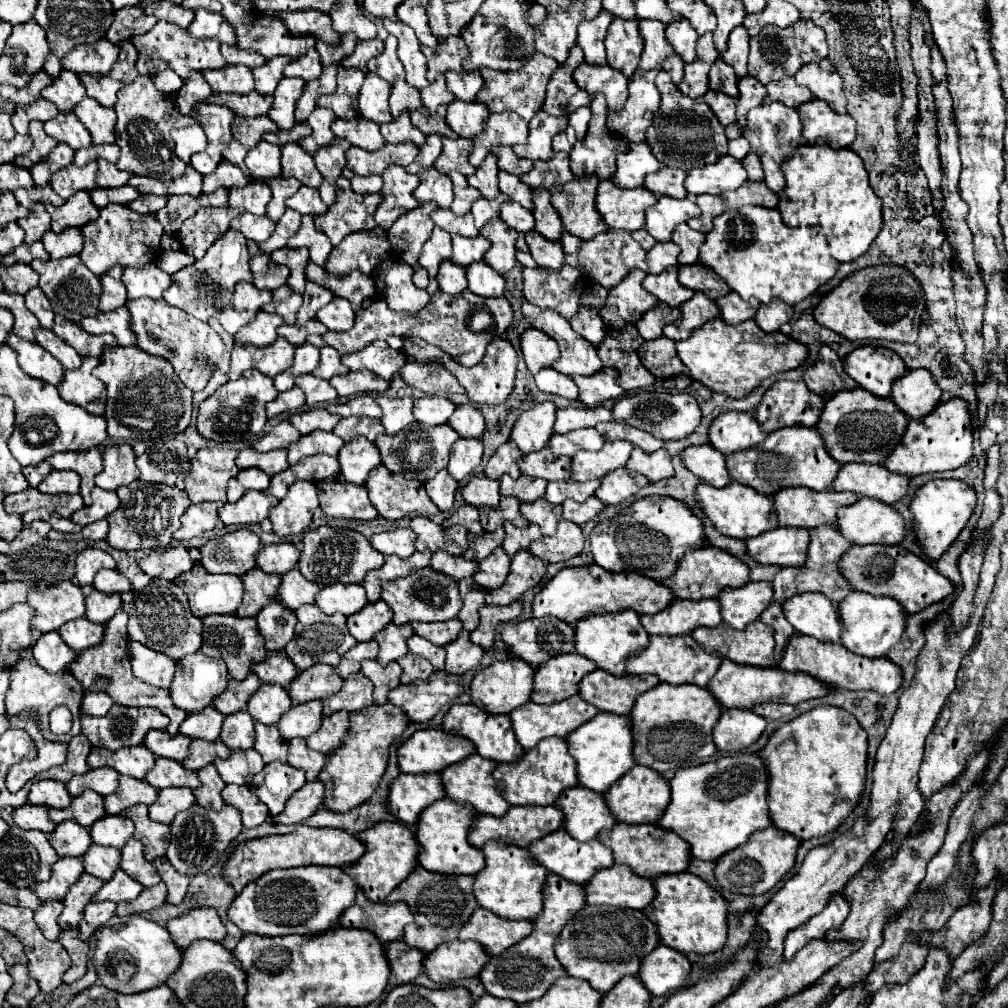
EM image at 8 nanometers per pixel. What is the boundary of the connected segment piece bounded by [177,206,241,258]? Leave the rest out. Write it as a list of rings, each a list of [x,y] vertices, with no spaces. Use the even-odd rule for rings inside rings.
[[[229,206],[223,208],[199,208],[195,216],[191,216],[183,228],[179,228],[177,238],[187,254],[201,258],[207,248],[229,230],[229,222],[239,216],[241,210],[233,210]]]

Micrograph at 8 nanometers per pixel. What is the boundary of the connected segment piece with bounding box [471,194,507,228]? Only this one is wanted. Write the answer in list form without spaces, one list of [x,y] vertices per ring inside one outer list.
[[[503,194],[495,196],[493,200],[487,200],[487,198],[481,196],[481,198],[473,204],[473,208],[471,208],[471,214],[475,216],[475,226],[481,228],[481,226],[485,226],[491,218],[499,216],[499,208],[501,208],[503,202],[507,202],[507,196],[503,196]]]

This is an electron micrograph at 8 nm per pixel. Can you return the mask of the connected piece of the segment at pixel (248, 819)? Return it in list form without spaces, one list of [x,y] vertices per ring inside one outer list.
[[[227,784],[221,792],[221,798],[225,800],[225,804],[235,806],[241,816],[243,816],[243,826],[245,828],[255,828],[259,824],[263,824],[269,818],[269,810],[265,808],[265,804],[255,796],[255,792],[251,792],[249,786],[237,786],[237,784]]]

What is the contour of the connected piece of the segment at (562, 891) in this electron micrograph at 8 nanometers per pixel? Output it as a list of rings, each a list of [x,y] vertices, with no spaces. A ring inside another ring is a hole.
[[[547,874],[547,882],[543,886],[543,910],[533,920],[533,932],[521,942],[501,952],[497,958],[491,958],[485,964],[485,968],[479,972],[479,980],[485,992],[495,998],[513,1000],[517,1004],[525,1004],[525,1002],[541,998],[553,986],[557,978],[565,976],[563,966],[559,964],[559,960],[555,960],[553,944],[563,924],[583,906],[585,906],[585,896],[579,884],[573,884],[557,874]]]

